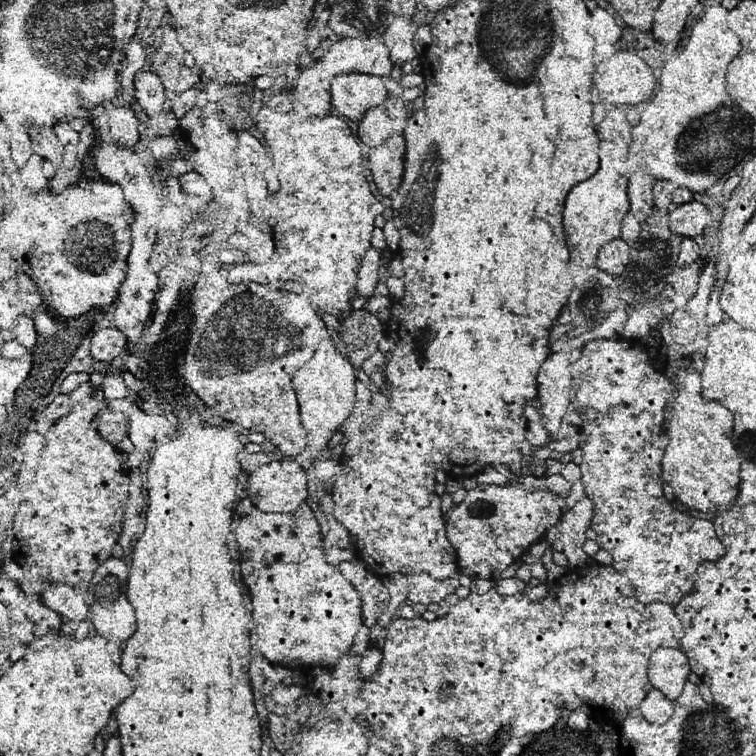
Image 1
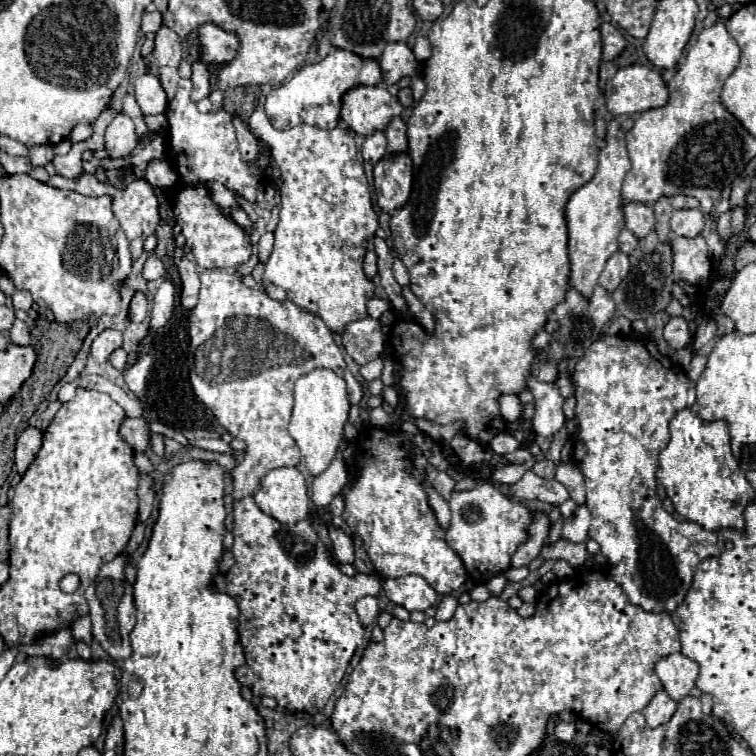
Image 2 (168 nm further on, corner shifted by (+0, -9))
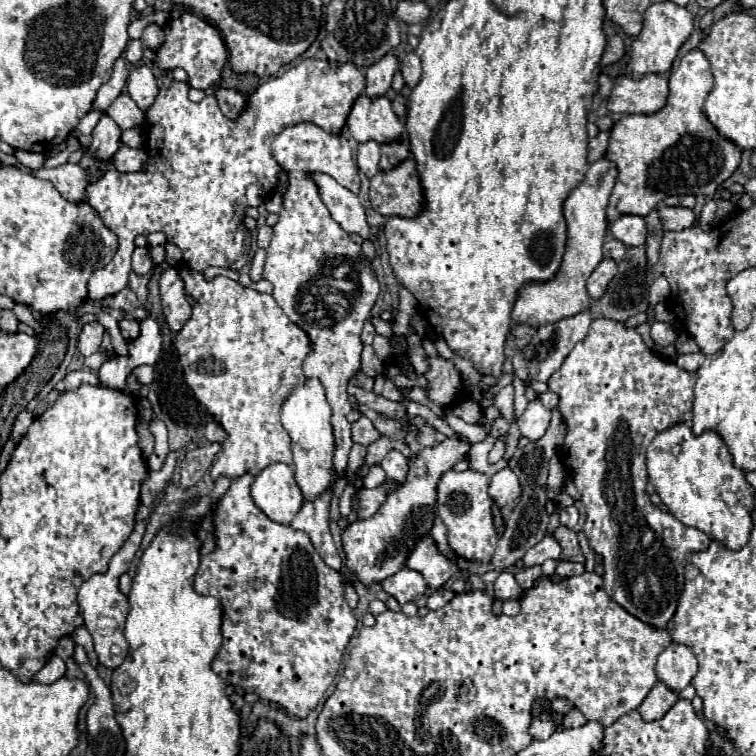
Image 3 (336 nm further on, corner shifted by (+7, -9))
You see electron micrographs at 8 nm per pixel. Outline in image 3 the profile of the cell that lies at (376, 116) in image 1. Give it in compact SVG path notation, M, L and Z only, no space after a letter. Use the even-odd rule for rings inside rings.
M363 142L363 144L359 144L357 164L359 164L359 170L367 178L371 178L371 176L375 176L375 172L379 172L379 156L381 156L381 150L379 150L377 142Z

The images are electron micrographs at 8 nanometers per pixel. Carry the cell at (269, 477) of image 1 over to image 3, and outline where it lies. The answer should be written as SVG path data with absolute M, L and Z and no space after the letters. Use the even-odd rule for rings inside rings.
M281 462L267 466L255 476L251 496L255 504L279 524L291 524L303 506L303 494L295 482L293 468Z

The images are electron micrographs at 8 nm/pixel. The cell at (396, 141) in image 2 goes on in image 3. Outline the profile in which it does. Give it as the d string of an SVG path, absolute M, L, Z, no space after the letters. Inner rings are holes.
M391 142L391 144L383 144L381 146L381 162L379 168L383 172L395 168L395 164L403 162L409 158L409 146L405 142Z

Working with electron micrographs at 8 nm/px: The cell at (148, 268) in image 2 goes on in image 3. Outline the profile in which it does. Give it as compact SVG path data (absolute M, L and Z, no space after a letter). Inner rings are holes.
M135 248L133 252L133 272L135 274L149 274L153 268L153 262L151 262L151 256L149 256L149 250L147 248Z

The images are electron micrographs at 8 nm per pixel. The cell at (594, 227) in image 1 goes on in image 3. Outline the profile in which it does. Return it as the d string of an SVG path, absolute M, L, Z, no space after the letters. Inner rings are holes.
M601 158L589 166L585 180L569 194L563 206L563 214L567 220L567 248L563 254L563 262L551 280L529 282L519 290L517 300L513 304L513 312L511 312L511 318L515 324L527 324L527 326L539 328L543 324L559 322L567 316L575 316L589 308L591 298L587 294L585 282L595 270L595 266L603 260L603 240L609 228L605 210L607 210L607 202L609 202L615 178L617 178L617 170L613 162L609 162L607 158Z

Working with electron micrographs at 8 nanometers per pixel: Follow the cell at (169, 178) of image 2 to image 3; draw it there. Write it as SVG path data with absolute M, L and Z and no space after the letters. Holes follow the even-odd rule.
M119 142L119 148L117 148L115 156L111 158L113 166L119 172L137 172L137 170L143 168L145 160L147 160L145 150L133 150L127 144L123 144L123 142Z

